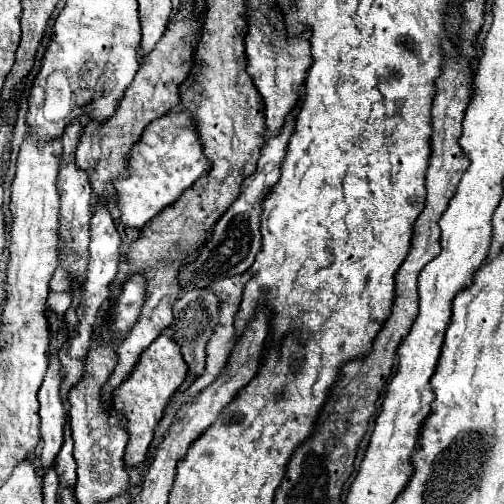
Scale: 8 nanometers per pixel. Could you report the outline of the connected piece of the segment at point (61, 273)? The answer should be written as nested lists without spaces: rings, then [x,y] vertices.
[[[56,268],[52,280],[50,280],[50,290],[52,292],[70,292],[72,290],[72,280],[68,278],[66,268]]]

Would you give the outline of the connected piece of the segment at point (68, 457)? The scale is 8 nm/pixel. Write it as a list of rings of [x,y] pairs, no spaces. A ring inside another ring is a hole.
[[[66,424],[66,438],[64,438],[64,446],[56,456],[56,472],[60,476],[60,486],[62,482],[76,482],[76,462],[72,458],[72,436]]]

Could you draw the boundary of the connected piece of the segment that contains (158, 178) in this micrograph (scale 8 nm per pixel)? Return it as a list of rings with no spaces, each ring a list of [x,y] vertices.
[[[178,112],[166,114],[144,128],[140,140],[128,154],[126,168],[128,174],[116,178],[114,182],[120,222],[128,228],[144,228],[154,216],[170,206],[182,194],[182,190],[206,176],[210,172],[210,162],[206,162],[206,156],[202,154],[194,120],[186,112]]]

